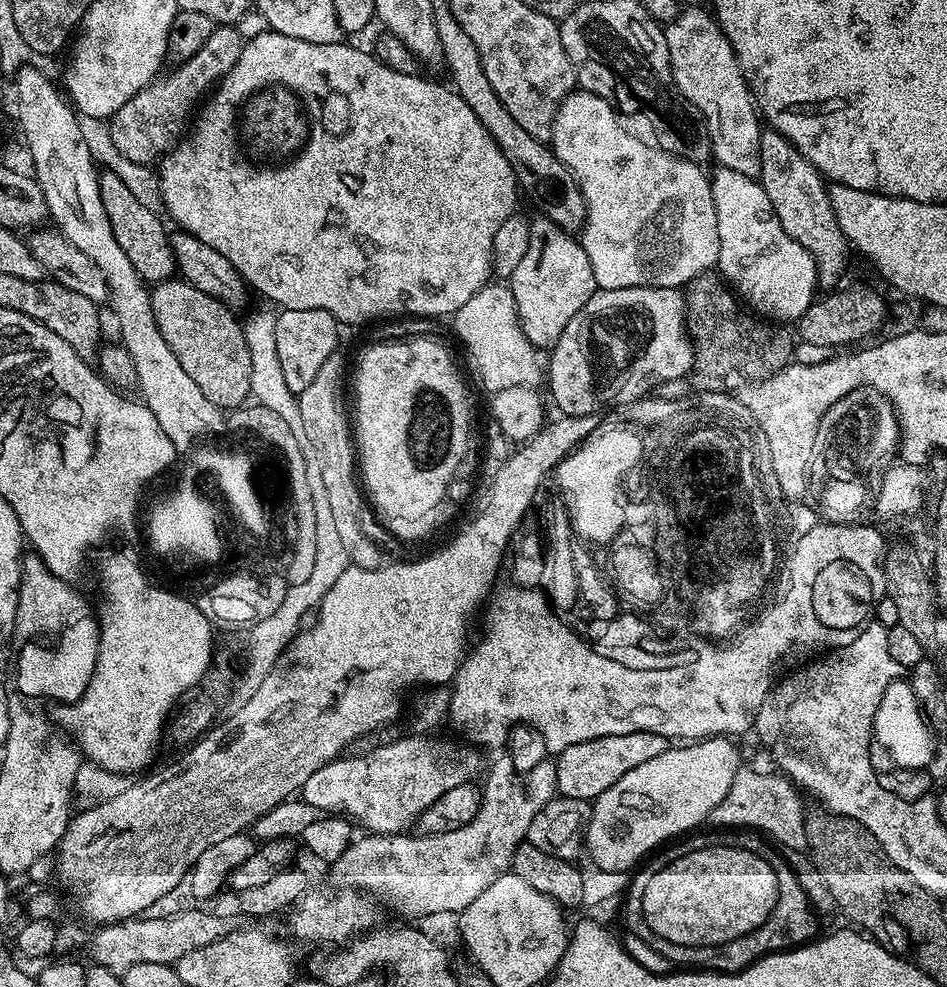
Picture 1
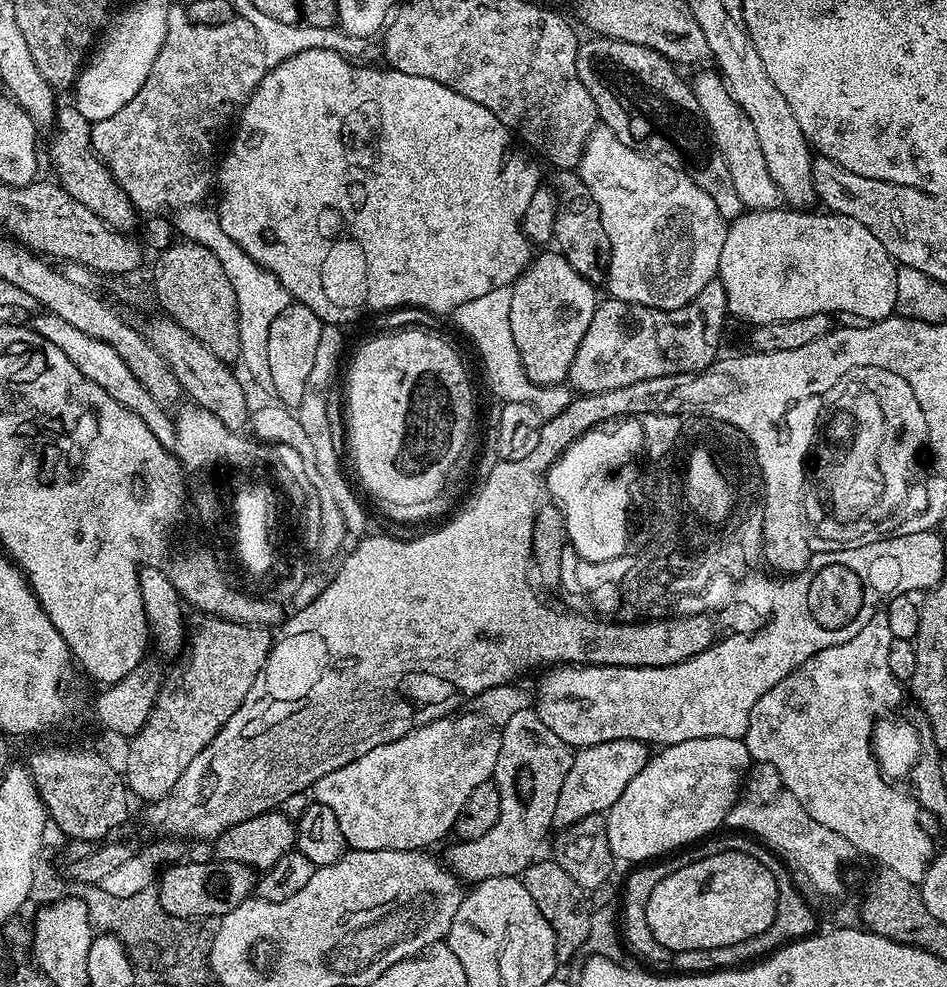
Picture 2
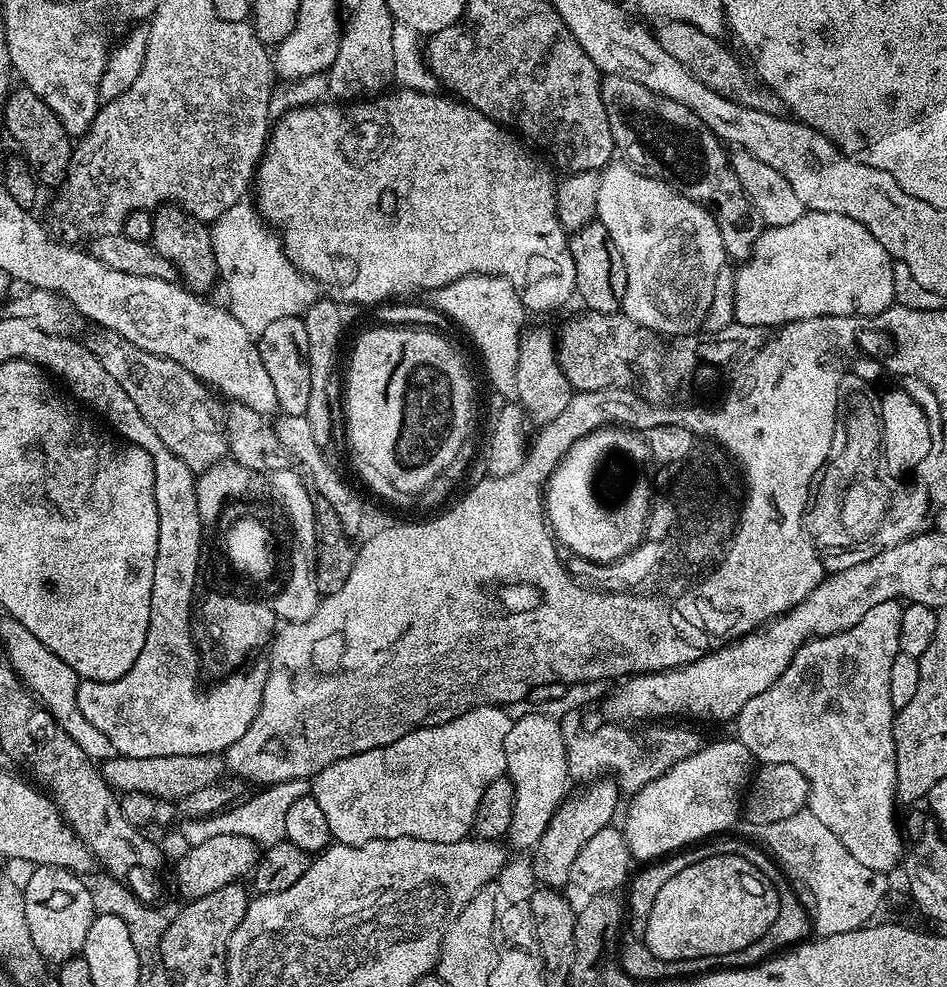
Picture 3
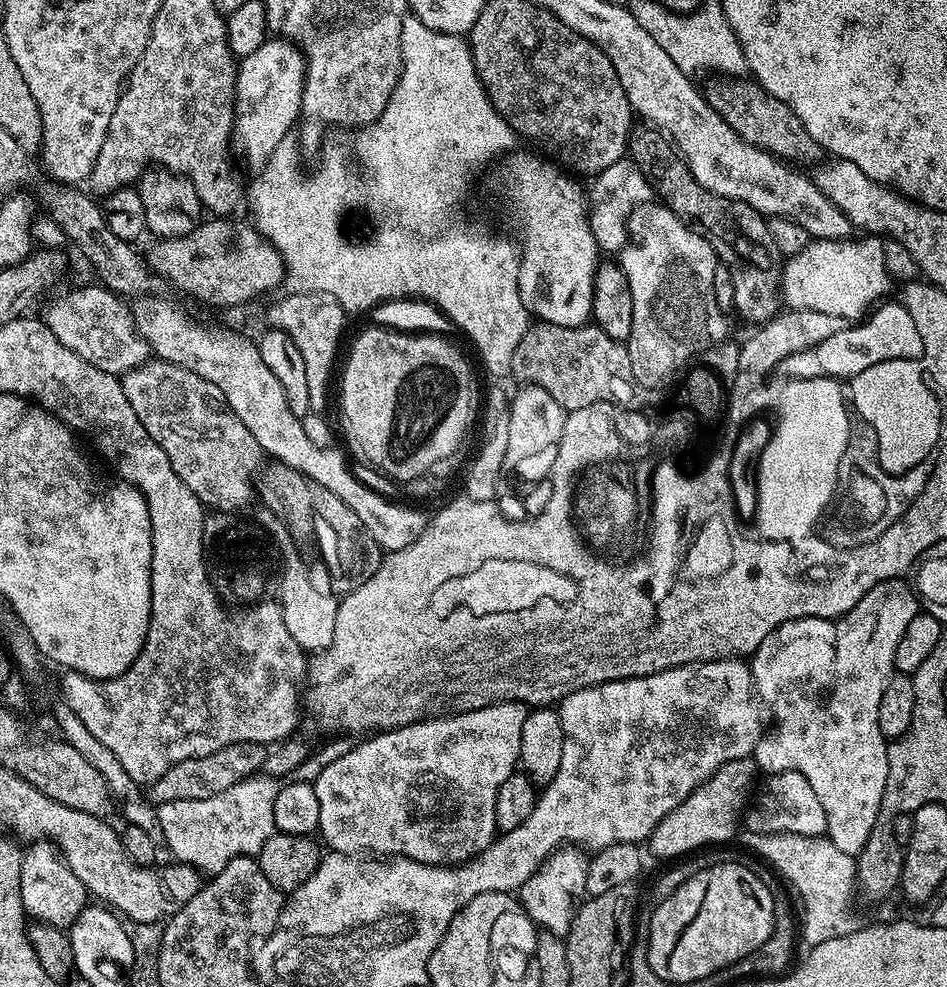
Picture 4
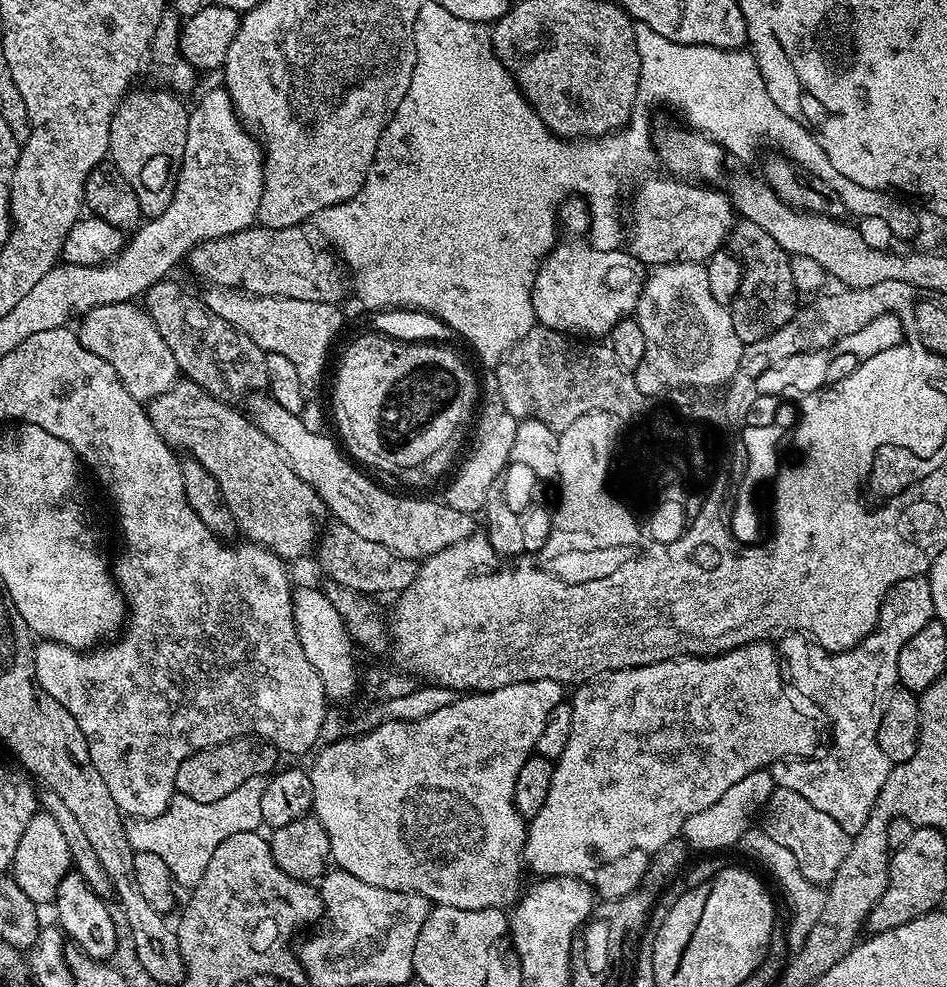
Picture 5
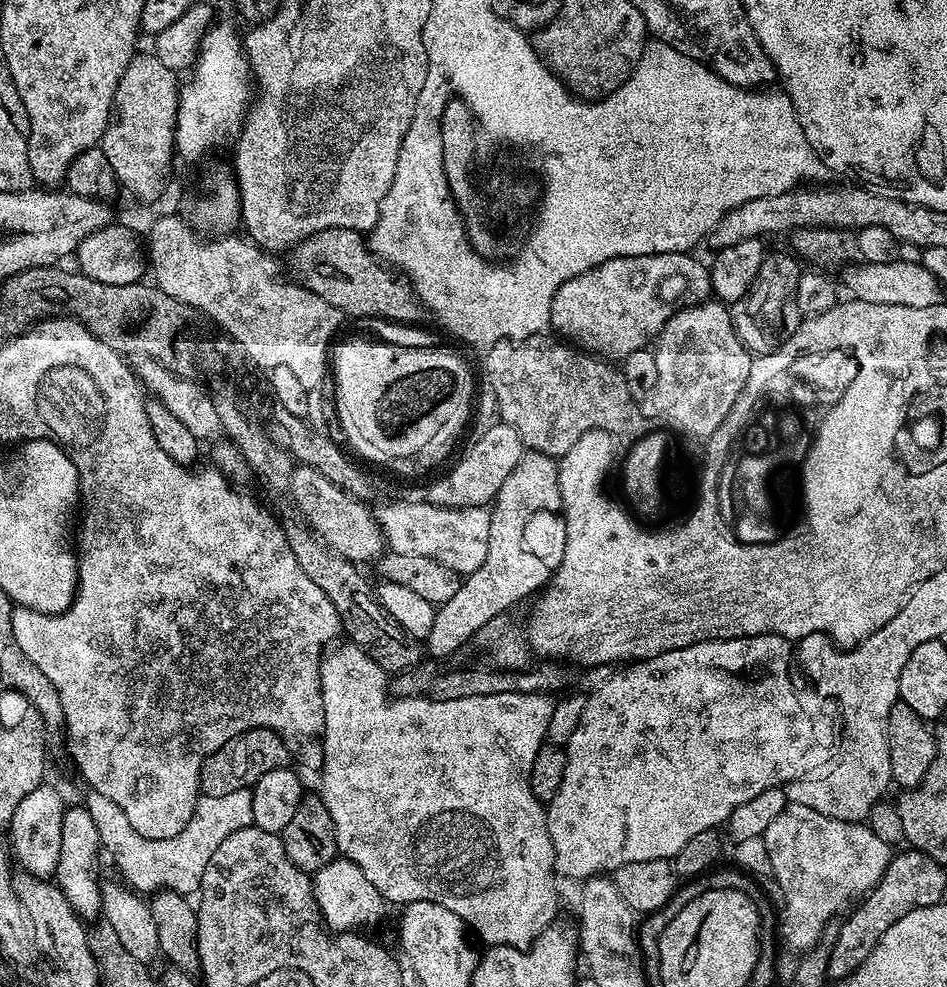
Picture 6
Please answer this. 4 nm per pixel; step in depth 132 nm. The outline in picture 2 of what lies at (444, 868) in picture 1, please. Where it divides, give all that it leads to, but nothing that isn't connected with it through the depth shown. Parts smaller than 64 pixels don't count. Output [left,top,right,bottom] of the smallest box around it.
[446,716,574,882]

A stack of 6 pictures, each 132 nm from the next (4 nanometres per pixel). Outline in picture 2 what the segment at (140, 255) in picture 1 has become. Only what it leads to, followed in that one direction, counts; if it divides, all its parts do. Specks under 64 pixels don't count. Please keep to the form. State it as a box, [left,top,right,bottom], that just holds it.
[48,106,138,233]

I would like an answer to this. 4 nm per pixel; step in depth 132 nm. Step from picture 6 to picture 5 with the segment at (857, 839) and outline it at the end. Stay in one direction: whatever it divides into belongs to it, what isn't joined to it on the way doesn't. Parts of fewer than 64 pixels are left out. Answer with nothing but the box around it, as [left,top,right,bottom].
[762,787,850,886]

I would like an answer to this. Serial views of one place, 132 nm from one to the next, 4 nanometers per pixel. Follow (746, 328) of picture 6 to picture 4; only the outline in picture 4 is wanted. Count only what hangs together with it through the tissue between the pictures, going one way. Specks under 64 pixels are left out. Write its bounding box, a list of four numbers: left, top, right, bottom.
[629,129,784,326]

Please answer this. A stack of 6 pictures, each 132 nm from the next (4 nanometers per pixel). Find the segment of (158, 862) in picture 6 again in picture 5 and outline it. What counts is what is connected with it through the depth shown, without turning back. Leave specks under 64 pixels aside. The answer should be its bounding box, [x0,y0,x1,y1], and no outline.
[127,777,267,890]

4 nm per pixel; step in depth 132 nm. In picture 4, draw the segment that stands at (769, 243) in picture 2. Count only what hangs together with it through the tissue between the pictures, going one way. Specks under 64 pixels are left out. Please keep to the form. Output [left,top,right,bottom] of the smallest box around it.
[780,238,890,322]

